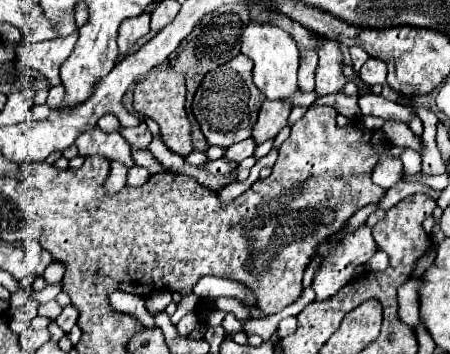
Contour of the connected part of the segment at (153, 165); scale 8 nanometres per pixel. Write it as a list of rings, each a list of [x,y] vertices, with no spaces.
[[[132,148],[131,154],[134,163],[148,169],[151,175],[166,171],[163,165],[155,159],[148,149],[142,150]]]

